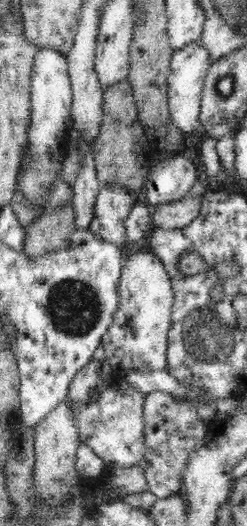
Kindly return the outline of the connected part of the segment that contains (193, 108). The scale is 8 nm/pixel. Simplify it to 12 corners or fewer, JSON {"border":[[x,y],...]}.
{"border":[[200,40],[172,55],[170,119],[181,132],[200,127],[212,63]]}

